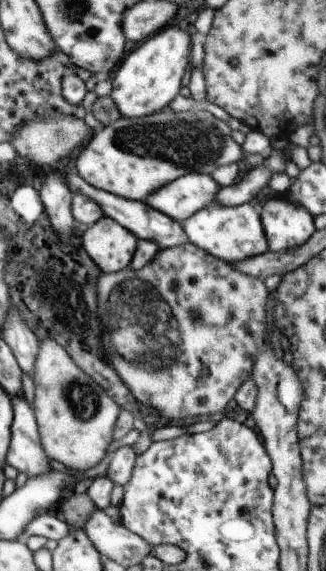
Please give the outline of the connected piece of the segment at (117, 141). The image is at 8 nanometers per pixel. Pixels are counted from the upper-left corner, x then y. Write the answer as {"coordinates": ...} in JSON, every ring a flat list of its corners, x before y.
{"coordinates":[[162,110,141,118,120,117,112,122,93,137,89,144,83,146,75,166,85,182,130,201,143,203,150,194,179,177,189,173,211,175,219,167,239,163,243,160,243,154,241,147,232,137,232,129,227,125,227,121,209,112,199,114,192,110,179,112]]}

